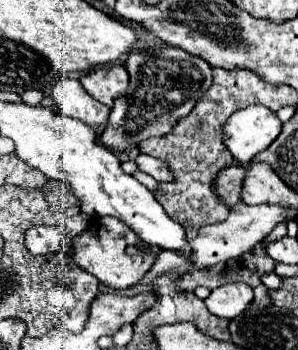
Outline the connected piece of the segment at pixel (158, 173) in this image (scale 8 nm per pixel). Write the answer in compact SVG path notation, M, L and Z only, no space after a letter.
M139 154L135 162L137 162L141 172L153 176L157 182L171 182L171 180L175 180L175 176L171 174L169 166L163 160L159 160L159 158L153 158L153 156L147 156L147 154Z

